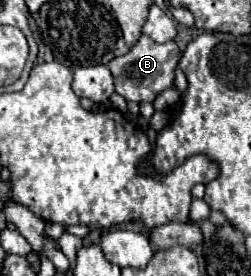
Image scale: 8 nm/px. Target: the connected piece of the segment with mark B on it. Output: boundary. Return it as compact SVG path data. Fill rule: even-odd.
M140 35L136 45L120 57L114 57L108 65L116 81L116 93L120 93L126 101L154 101L160 91L174 83L174 67L180 61L180 51L174 41L154 43L148 35Z

